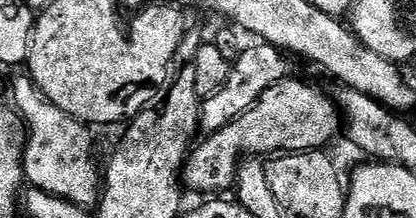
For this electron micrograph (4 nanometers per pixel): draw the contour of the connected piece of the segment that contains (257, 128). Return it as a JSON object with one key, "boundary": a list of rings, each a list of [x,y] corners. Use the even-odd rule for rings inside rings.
{"boundary":[[[294,79],[281,80],[276,86],[264,90],[258,103],[252,105],[240,118],[236,118],[232,126],[224,126],[224,130],[209,133],[205,137],[206,141],[187,155],[184,184],[189,191],[191,188],[194,192],[222,194],[225,188],[226,191],[233,189],[234,177],[238,175],[238,166],[245,148],[251,148],[254,151],[251,153],[262,158],[271,154],[312,152],[325,149],[325,144],[337,132],[339,135],[340,112],[335,101],[331,97],[329,100],[320,89]]]}

